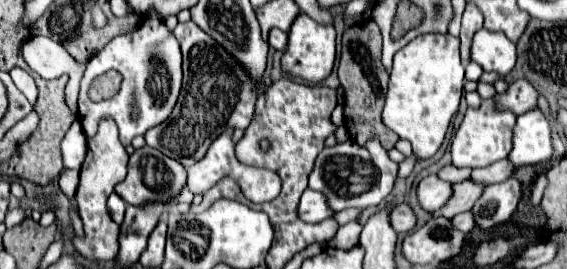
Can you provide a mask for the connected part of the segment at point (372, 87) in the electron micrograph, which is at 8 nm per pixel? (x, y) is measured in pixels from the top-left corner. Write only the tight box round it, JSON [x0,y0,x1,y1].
[339,20,399,150]

